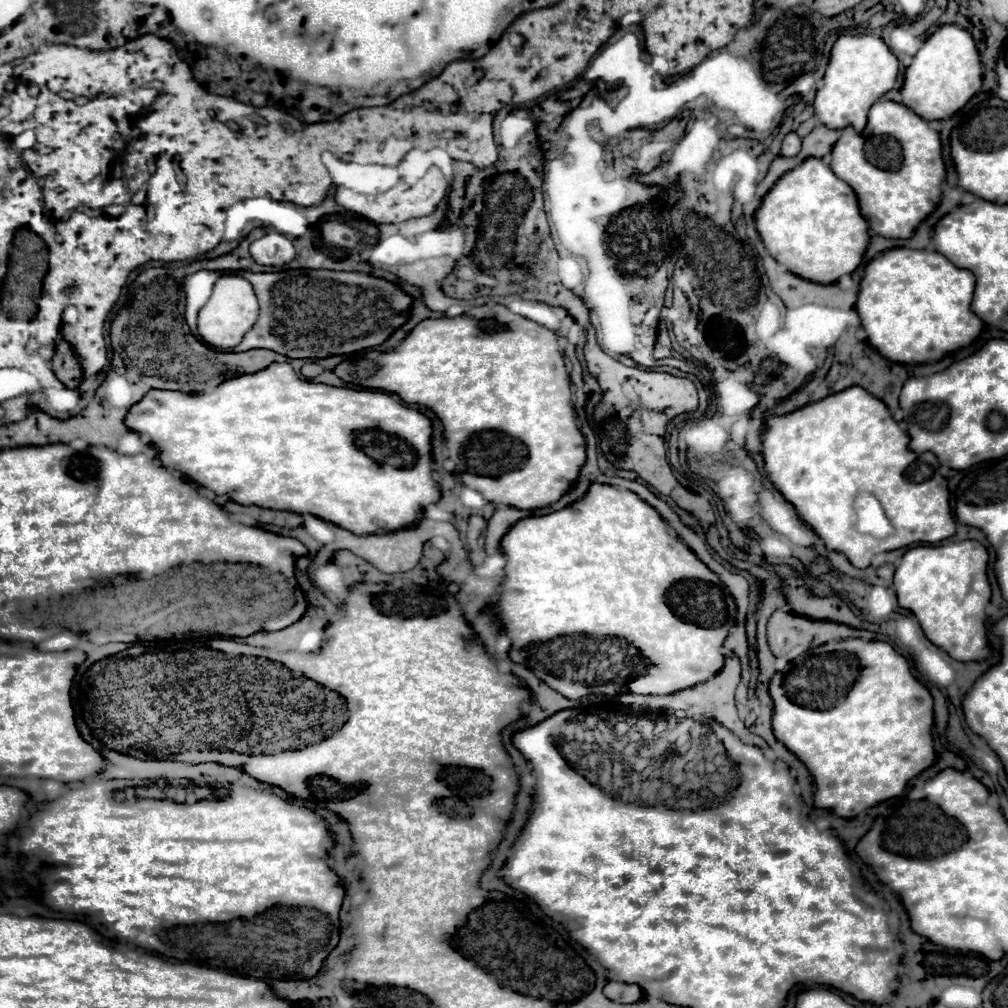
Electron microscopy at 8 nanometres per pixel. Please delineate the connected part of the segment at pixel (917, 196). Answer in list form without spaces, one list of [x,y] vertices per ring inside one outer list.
[[[886,99],[872,105],[862,133],[856,133],[850,125],[840,131],[840,139],[832,147],[830,167],[854,189],[868,227],[890,239],[910,237],[918,223],[934,211],[946,177],[938,131],[906,105]]]

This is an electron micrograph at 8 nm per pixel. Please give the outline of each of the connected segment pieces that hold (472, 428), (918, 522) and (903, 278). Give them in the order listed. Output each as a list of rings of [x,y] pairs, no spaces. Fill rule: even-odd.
[[[496,305],[496,317],[484,317],[484,319],[476,319],[472,315],[458,315],[458,317],[440,317],[440,319],[424,319],[420,321],[400,343],[394,351],[388,353],[388,361],[384,363],[386,367],[378,367],[378,371],[366,379],[360,381],[362,387],[366,389],[382,389],[388,393],[398,393],[406,403],[416,403],[416,405],[424,405],[428,407],[444,425],[444,443],[446,449],[450,453],[450,459],[456,463],[456,473],[460,475],[460,483],[464,483],[470,489],[476,489],[480,495],[484,495],[486,501],[492,503],[504,503],[516,509],[524,509],[524,511],[532,511],[538,507],[548,507],[552,503],[556,503],[570,487],[570,483],[574,483],[578,479],[578,471],[584,465],[584,435],[578,427],[574,409],[570,405],[570,379],[564,367],[564,359],[558,353],[558,339],[556,333],[534,323],[528,321],[526,317],[520,317],[516,313],[510,313],[504,305]]]
[[[852,385],[820,401],[806,403],[786,415],[768,417],[764,421],[762,461],[772,485],[796,509],[798,517],[808,527],[812,527],[818,539],[824,541],[826,549],[844,553],[854,567],[868,567],[876,553],[896,549],[896,541],[900,541],[900,533],[908,533],[908,537],[920,537],[920,543],[938,543],[942,539],[952,537],[956,531],[956,523],[952,519],[950,505],[948,505],[946,479],[938,473],[922,483],[904,479],[906,467],[916,459],[916,455],[908,449],[908,441],[910,437],[892,419],[884,403],[878,397],[870,395],[866,389]],[[896,449],[904,449],[904,457],[896,457]],[[862,493],[870,493],[882,503],[882,509],[894,527],[892,535],[884,539],[876,539],[856,531],[854,499]]]
[[[894,247],[894,249],[884,251],[882,255],[874,257],[872,261],[868,261],[868,265],[864,267],[858,299],[856,299],[856,305],[854,305],[854,309],[856,309],[858,317],[860,317],[860,327],[864,329],[866,337],[868,337],[868,345],[872,349],[876,349],[880,353],[880,357],[884,357],[888,361],[894,361],[894,363],[928,363],[930,359],[940,359],[946,353],[952,353],[952,351],[956,351],[960,347],[970,345],[982,331],[982,321],[970,309],[974,283],[976,283],[976,279],[972,277],[972,273],[968,273],[966,269],[956,269],[944,255],[940,255],[936,251],[916,251],[916,249],[906,249],[906,247]]]

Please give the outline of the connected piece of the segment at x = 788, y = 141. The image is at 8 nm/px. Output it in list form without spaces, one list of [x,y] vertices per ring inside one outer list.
[[[790,131],[790,133],[782,139],[782,155],[784,155],[784,157],[794,157],[794,155],[800,151],[800,147],[802,147],[800,137],[798,137],[794,131]]]

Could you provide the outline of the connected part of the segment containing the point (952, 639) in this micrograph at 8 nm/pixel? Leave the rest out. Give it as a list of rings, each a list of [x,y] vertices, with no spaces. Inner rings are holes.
[[[951,541],[918,545],[902,555],[894,573],[898,605],[918,619],[924,635],[956,661],[982,661],[990,657],[986,639],[986,605],[990,583],[986,577],[988,551],[978,541]]]

